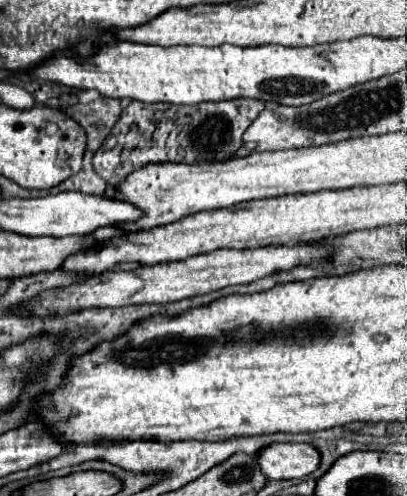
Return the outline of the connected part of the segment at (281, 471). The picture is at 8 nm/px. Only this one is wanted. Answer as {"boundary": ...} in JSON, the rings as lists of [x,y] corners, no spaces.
{"boundary":[[[271,444],[259,454],[259,466],[269,480],[303,478],[319,468],[319,450],[313,444]]]}

